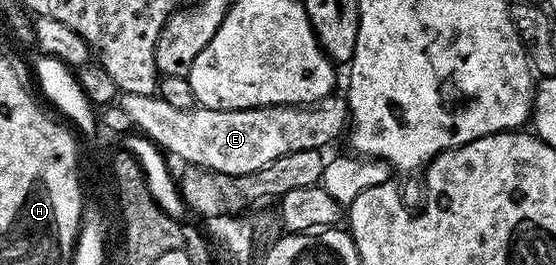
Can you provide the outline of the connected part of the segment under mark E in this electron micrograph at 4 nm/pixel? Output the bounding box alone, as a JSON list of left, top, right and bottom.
[118,93,350,179]

